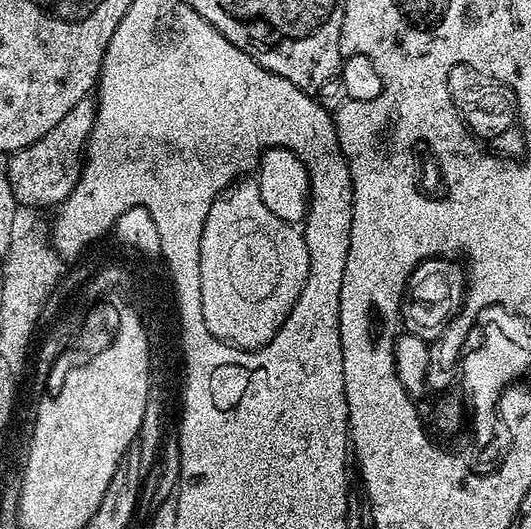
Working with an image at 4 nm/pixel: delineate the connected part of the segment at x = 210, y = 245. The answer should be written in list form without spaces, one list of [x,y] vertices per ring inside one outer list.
[[[254,179],[236,181],[214,200],[202,227],[198,276],[202,318],[206,329],[218,340],[236,348],[254,350],[262,348],[275,337],[307,284],[311,271],[306,235],[297,229],[292,223],[272,217]]]

